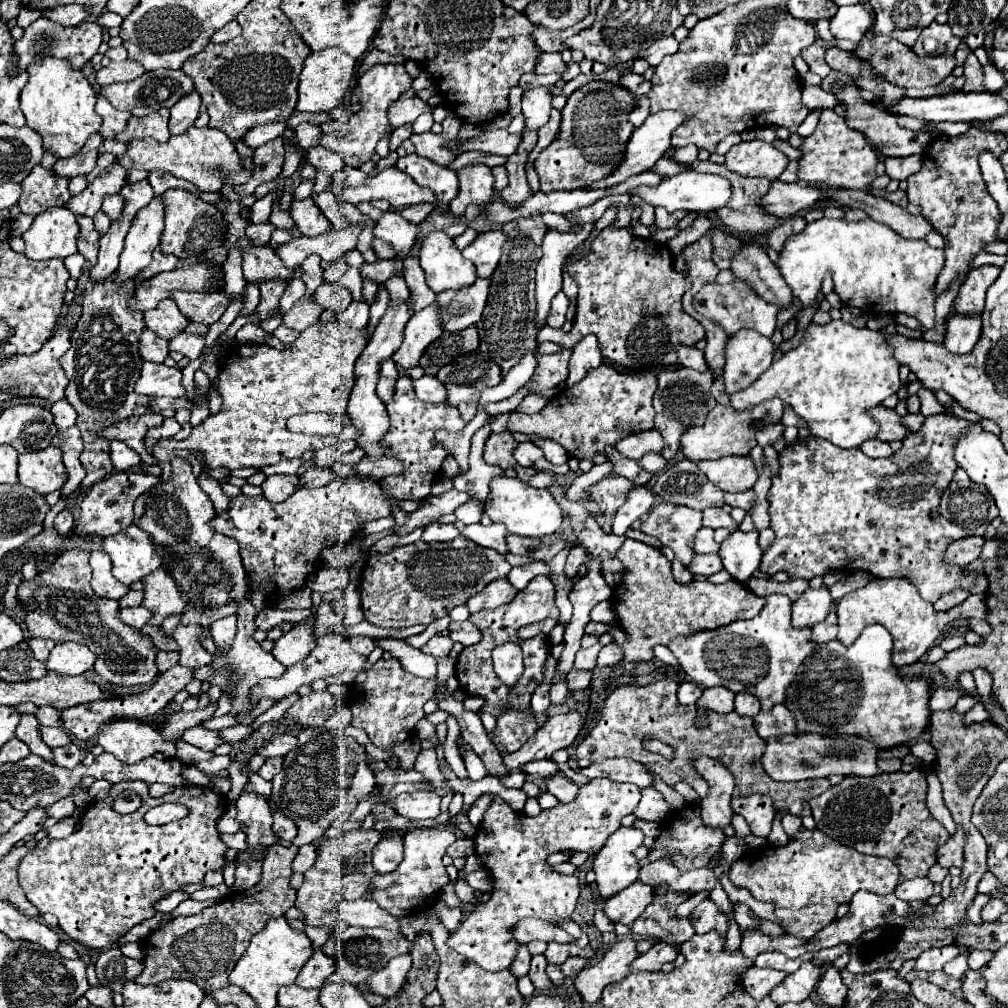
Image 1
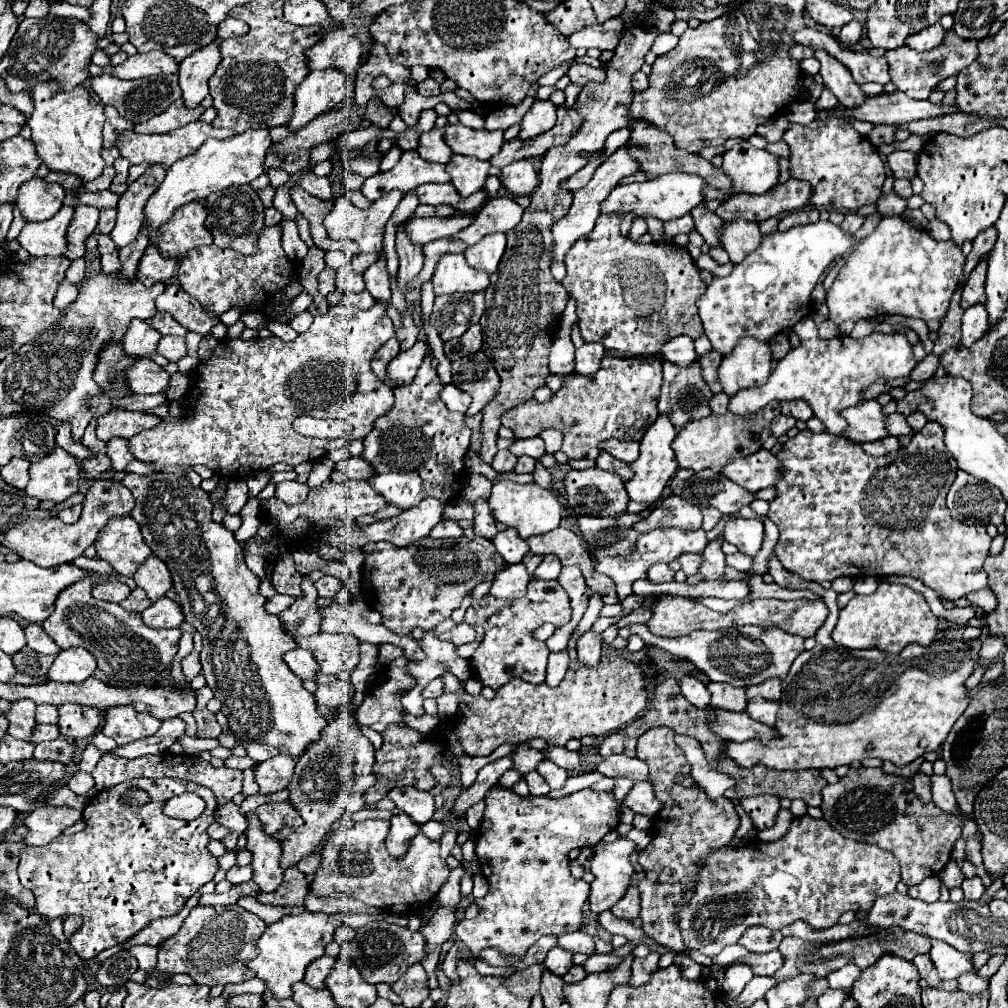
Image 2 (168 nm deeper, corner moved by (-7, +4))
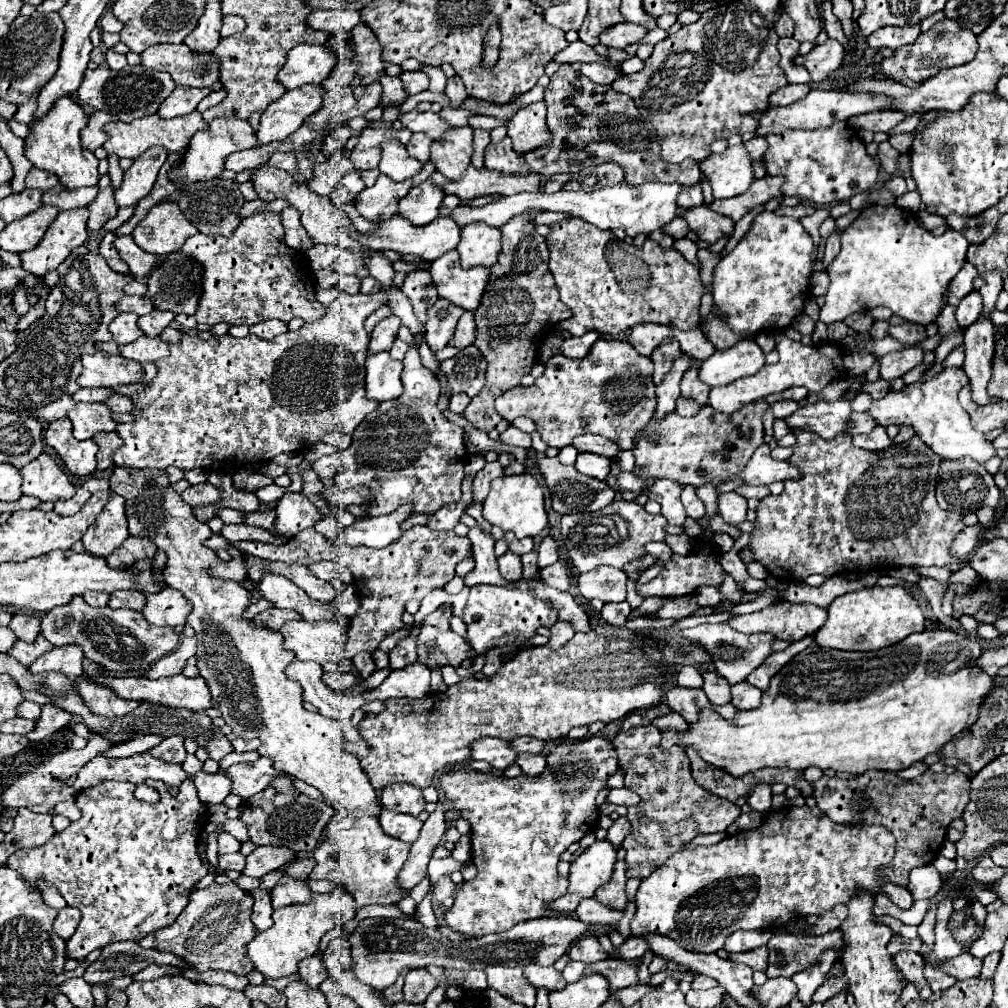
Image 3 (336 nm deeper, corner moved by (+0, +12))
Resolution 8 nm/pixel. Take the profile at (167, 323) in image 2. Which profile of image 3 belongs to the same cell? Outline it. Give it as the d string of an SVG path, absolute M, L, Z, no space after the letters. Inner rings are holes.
M154 310L154 312L146 314L146 316L140 316L138 326L140 326L140 330L146 336L152 338L152 336L158 336L172 320L174 320L174 314L172 312L158 312L158 310Z

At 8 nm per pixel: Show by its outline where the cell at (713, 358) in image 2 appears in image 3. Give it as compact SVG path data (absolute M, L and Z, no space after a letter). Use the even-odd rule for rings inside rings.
M694 368L688 370L686 376L682 378L680 388L682 388L682 396L684 398L690 398L690 400L694 400L694 402L698 402L702 406L708 404L708 392L710 392L710 388L706 388L706 384L702 384L698 380L698 370L694 370Z

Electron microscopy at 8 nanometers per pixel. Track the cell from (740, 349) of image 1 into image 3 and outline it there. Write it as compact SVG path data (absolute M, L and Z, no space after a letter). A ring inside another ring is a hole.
M740 340L728 350L718 350L704 360L698 378L712 386L724 386L744 376L754 376L764 366L764 352L754 340Z

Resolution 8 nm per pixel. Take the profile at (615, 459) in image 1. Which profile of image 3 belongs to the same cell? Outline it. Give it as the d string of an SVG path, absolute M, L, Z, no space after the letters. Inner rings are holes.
M584 452L584 454L578 454L574 468L580 474L586 474L586 476L592 476L598 480L606 480L606 476L610 472L610 460L604 456L598 456L598 454Z

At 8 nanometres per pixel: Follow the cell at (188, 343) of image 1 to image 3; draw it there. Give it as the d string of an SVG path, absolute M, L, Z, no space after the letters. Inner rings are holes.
M142 336L126 346L118 346L120 356L128 358L128 360L136 360L136 362L156 362L160 358L168 356L168 342L162 342L158 336L156 338L148 338Z

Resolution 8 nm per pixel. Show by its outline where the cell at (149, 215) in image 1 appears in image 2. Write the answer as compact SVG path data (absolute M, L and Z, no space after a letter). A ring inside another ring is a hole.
M257 128L257 130L249 130L243 134L237 134L229 140L221 140L221 142L209 140L191 156L185 156L185 158L177 160L173 166L169 166L165 180L155 190L155 194L151 194L151 198L147 200L147 206L145 206L143 226L147 228L149 244L155 246L161 226L169 222L169 218L173 216L173 212L179 206L183 206L191 200L205 200L209 194L223 190L227 186L233 186L233 184L241 186L241 184L249 184L255 178L259 178L263 174L261 164L265 160L265 152L267 152L269 144L273 144L269 130Z

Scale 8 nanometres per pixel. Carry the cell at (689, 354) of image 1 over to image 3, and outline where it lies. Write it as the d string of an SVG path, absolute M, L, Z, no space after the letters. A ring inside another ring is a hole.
M638 324L638 328L632 328L630 334L624 338L626 342L630 342L638 354L642 356L650 356L652 350L664 340L664 338L670 338L672 336L672 330L666 326L658 326L658 324Z

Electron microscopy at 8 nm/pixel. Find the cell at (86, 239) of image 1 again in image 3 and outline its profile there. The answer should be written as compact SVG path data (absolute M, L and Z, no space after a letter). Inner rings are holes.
M112 232L104 236L104 240L100 242L100 256L106 260L106 264L108 264L114 272L118 272L118 274L128 274L130 270L128 270L126 264L120 260L120 256L118 256L118 252L116 252L112 240L114 240L114 234L112 234Z

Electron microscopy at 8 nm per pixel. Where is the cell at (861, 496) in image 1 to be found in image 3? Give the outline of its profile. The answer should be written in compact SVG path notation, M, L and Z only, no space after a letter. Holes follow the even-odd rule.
M794 430L798 442L794 446L794 454L790 458L790 462L794 466L798 466L804 474L804 478L800 480L788 480L784 482L784 492L780 496L768 496L766 500L762 500L756 508L756 520L754 520L754 530L750 534L750 552L752 552L752 558L762 564L768 574L772 576L778 576L778 578L786 578L790 582L804 582L808 576L812 574L822 574L826 578L830 576L836 576L836 574L868 574L868 572L874 572L874 570L888 570L890 566L950 566L952 572L960 570L964 564L966 564L966 558L958 560L958 558L952 558L950 556L950 544L954 540L954 536L964 528L962 524L962 518L954 512L946 512L938 506L936 498L934 498L934 488L936 488L936 474L938 474L938 466L940 466L940 456L934 454L918 436L910 438L908 442L904 444L894 444L882 452L868 452L868 450L860 450L852 444L852 438L850 434L842 434L842 436L836 436L834 440L824 440L812 432L806 432L806 430Z

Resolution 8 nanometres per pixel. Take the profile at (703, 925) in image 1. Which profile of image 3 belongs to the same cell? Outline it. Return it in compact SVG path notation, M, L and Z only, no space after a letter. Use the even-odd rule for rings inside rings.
M780 808L768 812L764 822L746 832L726 836L718 844L682 850L642 880L636 892L636 914L630 922L632 936L658 934L678 942L690 952L710 954L724 946L724 940L736 930L764 930L784 926L798 916L824 914L836 904L846 904L856 890L878 892L886 882L876 876L878 866L890 864L896 840L884 826L844 826L832 822L820 808Z

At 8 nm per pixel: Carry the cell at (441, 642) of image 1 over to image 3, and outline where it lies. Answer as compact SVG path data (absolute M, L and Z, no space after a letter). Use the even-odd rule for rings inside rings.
M406 636L402 640L398 640L398 644L394 646L394 650L390 650L390 668L404 668L410 662L416 662L418 654L416 654L416 638Z

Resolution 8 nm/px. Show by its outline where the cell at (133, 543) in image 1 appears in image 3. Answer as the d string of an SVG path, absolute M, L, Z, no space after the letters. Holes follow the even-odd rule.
M110 492L110 500L104 510L96 518L96 522L86 530L82 544L88 554L106 558L114 552L126 538L130 536L126 516L124 516L124 500L118 494Z

